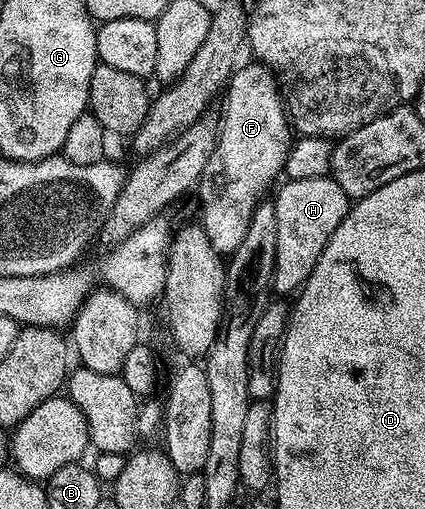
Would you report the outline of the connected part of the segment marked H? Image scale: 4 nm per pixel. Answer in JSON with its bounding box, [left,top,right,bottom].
[270,175,352,297]

